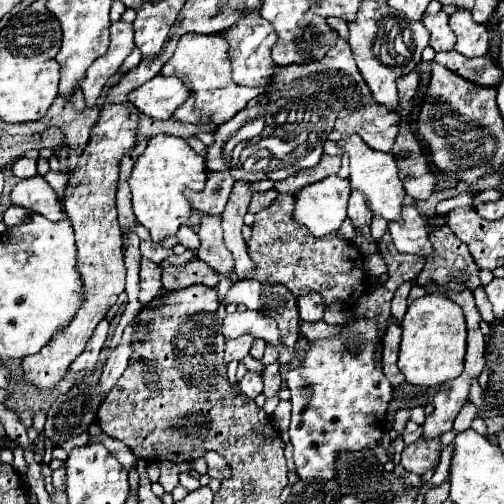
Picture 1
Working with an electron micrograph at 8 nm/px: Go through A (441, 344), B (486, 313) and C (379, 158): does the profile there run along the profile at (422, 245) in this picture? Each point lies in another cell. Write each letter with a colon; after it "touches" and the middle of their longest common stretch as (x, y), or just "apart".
A: apart
B: apart
C: touches (401, 217)

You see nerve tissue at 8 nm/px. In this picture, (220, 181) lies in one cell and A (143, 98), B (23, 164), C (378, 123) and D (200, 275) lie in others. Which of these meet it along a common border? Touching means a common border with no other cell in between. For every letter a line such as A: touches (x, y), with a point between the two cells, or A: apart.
A: apart
B: apart
C: apart
D: apart

